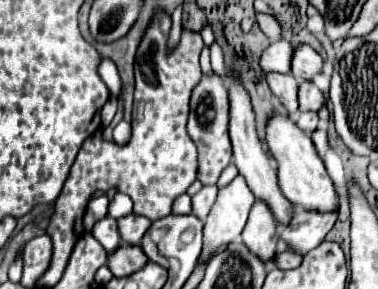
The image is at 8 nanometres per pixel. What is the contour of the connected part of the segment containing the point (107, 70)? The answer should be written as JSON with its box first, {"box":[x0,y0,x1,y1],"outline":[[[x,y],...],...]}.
{"box":[98,58,122,96],"outline":[[[102,58],[100,66],[98,66],[98,74],[100,74],[102,82],[108,86],[110,96],[118,96],[118,92],[122,88],[122,82],[120,82],[120,74],[118,74],[116,64],[110,58]]]}

